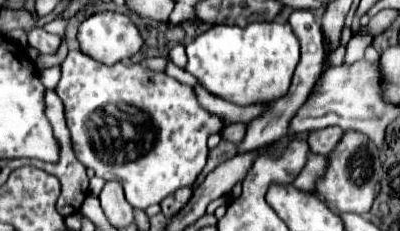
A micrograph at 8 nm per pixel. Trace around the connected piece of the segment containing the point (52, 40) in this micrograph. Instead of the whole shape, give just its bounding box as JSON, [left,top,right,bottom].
[28,29,60,55]

